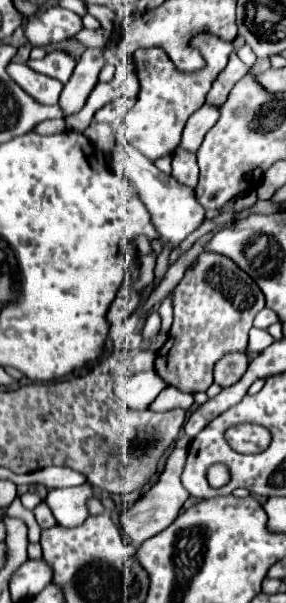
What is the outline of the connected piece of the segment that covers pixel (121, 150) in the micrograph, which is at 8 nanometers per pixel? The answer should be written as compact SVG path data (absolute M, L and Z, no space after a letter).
M120 140L116 144L116 148L112 152L112 162L114 162L114 168L118 172L122 172L124 176L128 176L134 182L140 200L144 202L144 206L148 208L148 212L152 216L152 224L154 224L156 232L160 234L162 244L170 246L170 250L176 250L204 222L206 210L202 208L202 204L198 204L198 198L194 196L194 190L180 184L172 176L160 172L146 156L142 156L126 140Z

